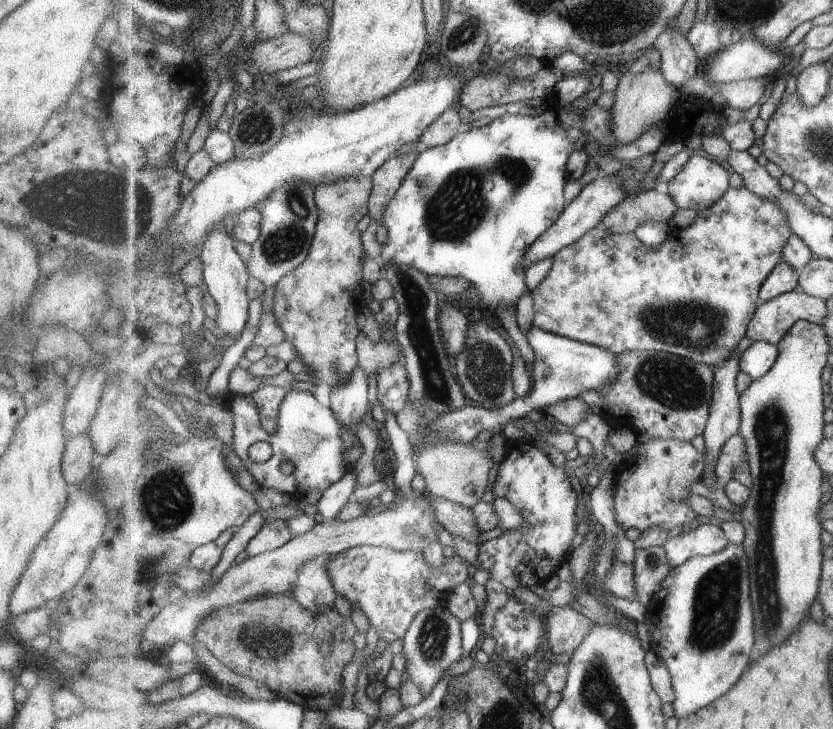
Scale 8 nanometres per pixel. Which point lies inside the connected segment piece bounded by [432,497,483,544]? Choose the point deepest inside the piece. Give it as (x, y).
(460, 521)

